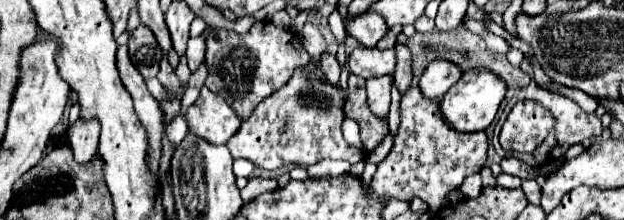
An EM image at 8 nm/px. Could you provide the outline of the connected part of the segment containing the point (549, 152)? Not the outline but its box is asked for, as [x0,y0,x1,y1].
[517,81,601,167]

